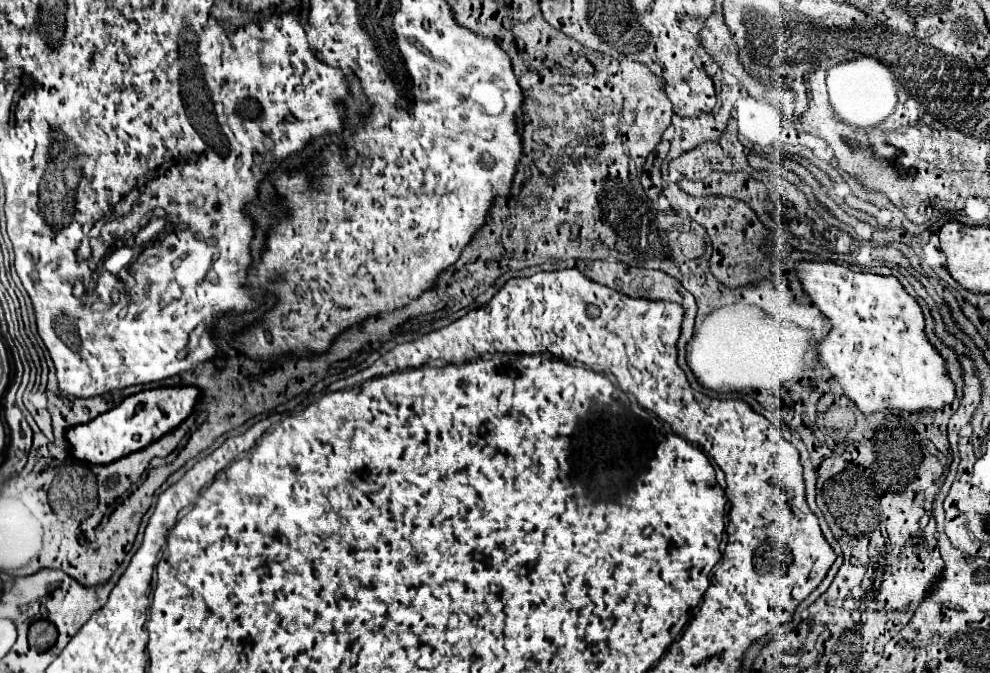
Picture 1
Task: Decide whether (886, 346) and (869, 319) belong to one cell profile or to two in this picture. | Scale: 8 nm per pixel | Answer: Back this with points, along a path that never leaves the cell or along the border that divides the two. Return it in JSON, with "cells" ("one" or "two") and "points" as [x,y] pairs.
{"cells":"one","points":[[873,335]]}

